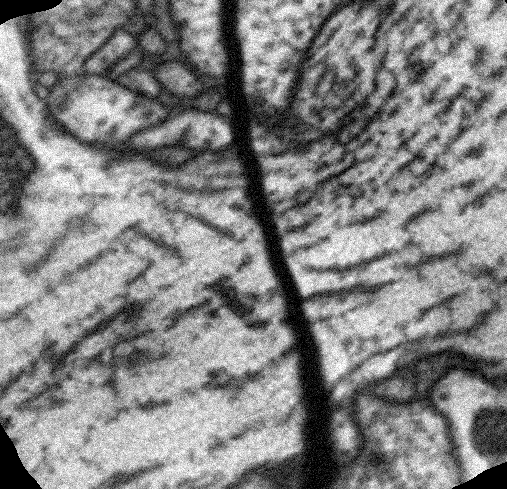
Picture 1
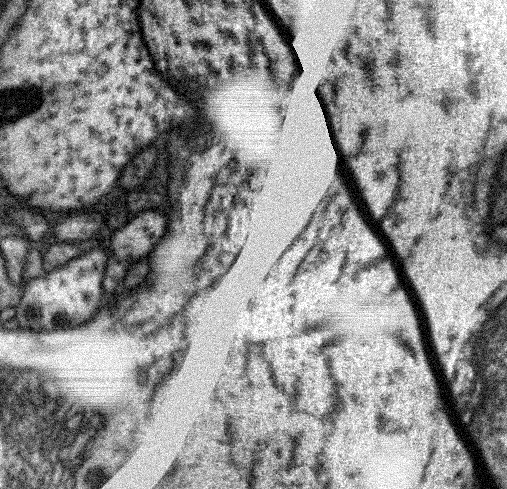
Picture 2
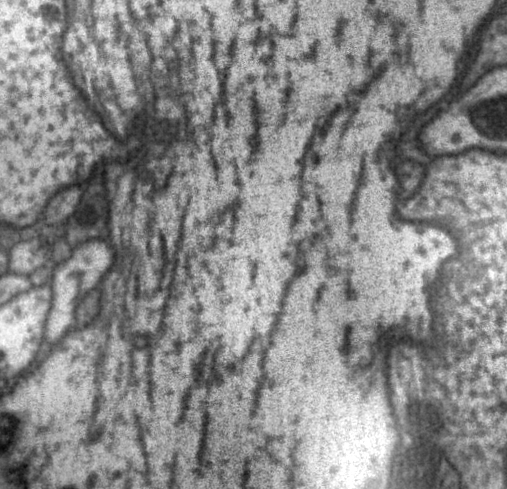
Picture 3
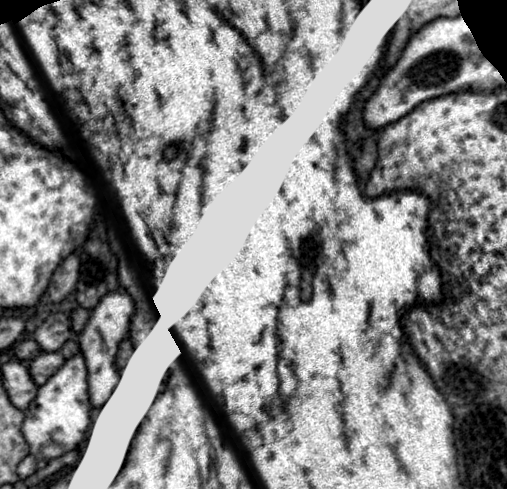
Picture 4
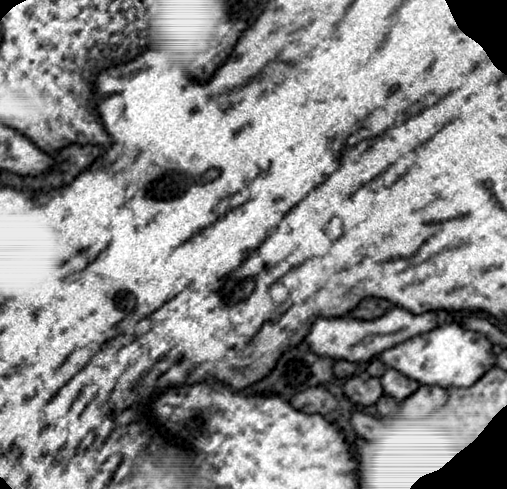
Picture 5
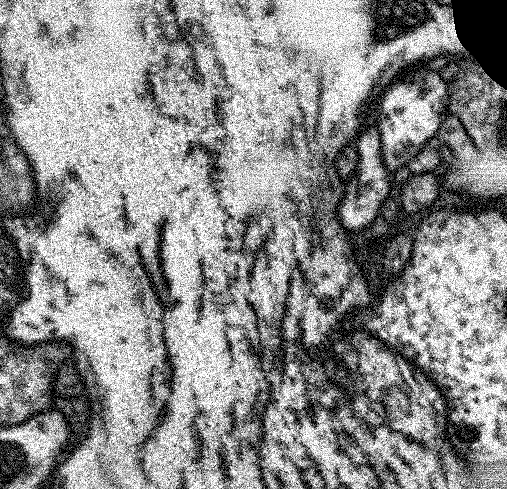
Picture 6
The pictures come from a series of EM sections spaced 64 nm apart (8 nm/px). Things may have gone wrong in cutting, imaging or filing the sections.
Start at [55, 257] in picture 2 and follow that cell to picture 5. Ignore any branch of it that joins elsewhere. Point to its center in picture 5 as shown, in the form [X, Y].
[397, 385]

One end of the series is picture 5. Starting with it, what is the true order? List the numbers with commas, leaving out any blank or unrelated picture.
5, 4, 3, 6, 1, 2

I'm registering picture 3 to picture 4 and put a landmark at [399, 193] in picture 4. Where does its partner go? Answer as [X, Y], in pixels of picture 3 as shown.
[428, 229]

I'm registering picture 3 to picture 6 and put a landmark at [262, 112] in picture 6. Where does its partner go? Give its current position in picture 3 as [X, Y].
[151, 378]

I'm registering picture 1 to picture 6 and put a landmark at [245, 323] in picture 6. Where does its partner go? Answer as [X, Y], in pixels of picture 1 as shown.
[306, 223]

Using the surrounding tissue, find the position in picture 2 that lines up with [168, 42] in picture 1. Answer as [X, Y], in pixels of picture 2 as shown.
[45, 210]

